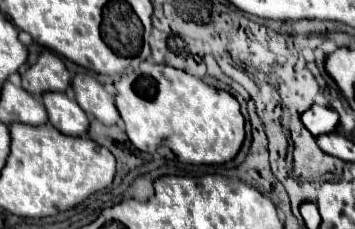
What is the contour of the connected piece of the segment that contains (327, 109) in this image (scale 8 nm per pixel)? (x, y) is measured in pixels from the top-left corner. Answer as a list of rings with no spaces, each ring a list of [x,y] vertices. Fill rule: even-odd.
[[[313,104],[303,116],[301,116],[303,124],[307,126],[307,130],[313,136],[321,136],[321,134],[329,134],[339,126],[339,114],[333,106],[325,106],[325,104]]]

